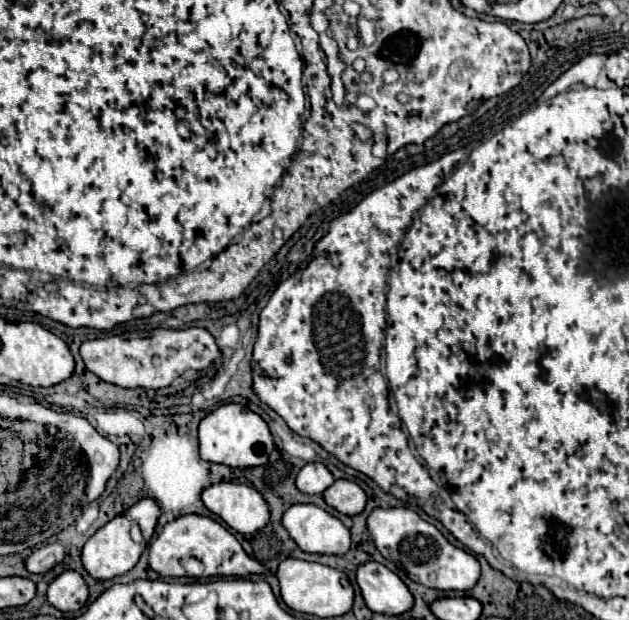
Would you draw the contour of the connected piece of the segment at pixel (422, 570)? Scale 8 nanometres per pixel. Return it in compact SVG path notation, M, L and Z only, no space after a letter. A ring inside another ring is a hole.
M373 508L369 518L367 518L367 530L377 546L377 550L381 552L383 558L405 566L405 572L409 574L409 578L417 584L429 586L429 588L437 588L437 590L469 590L475 586L481 566L477 562L475 556L467 554L461 548L455 548L453 544L449 544L445 540L445 536L429 522L425 522L417 512L413 512L411 508Z

